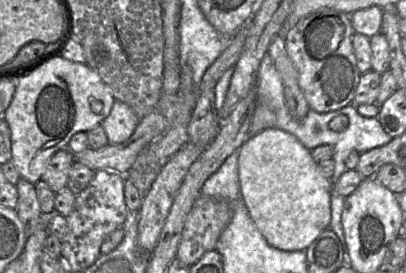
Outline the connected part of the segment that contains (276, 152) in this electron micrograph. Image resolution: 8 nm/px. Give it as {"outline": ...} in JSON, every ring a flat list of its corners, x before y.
{"outline":[[269,128,250,136,239,150,238,176,241,197,256,227,270,246,282,251,305,251,323,230,329,228,332,182,321,173,310,150,292,134]]}

